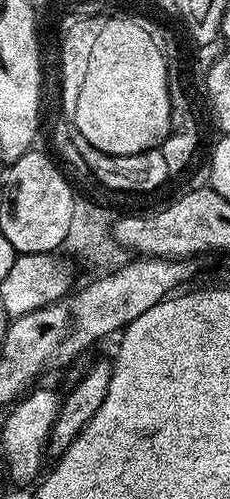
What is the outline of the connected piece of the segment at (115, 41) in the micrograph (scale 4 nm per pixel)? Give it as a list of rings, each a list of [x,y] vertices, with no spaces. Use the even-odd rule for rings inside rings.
[[[117,16],[106,25],[106,30],[100,31],[98,42],[92,47],[92,54],[88,59],[88,72],[84,75],[84,82],[80,85],[80,92],[77,97],[77,103],[72,108],[72,126],[76,131],[77,137],[82,138],[88,144],[92,144],[96,148],[100,148],[100,152],[105,154],[135,154],[136,152],[144,152],[161,146],[166,135],[170,130],[170,106],[169,106],[169,90],[168,80],[166,79],[166,68],[168,58],[163,51],[160,42],[153,33],[142,34],[142,30],[138,30],[138,26],[134,26],[134,18],[130,17],[126,22],[121,22]]]

